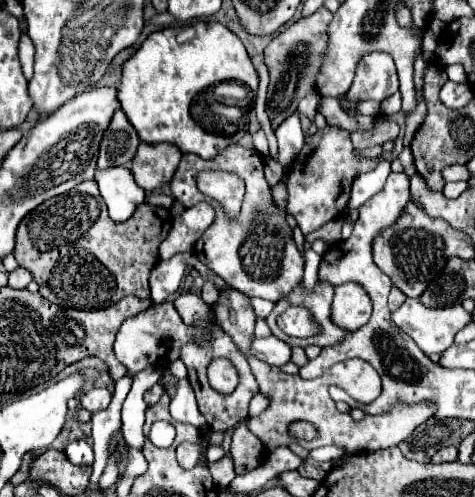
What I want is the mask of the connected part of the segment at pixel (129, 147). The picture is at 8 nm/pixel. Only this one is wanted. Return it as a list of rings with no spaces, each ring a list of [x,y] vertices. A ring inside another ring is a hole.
[[[116,110],[110,128],[106,130],[100,144],[98,170],[106,170],[112,166],[128,166],[136,156],[138,146],[140,146],[140,138],[134,126],[128,122],[122,110]]]

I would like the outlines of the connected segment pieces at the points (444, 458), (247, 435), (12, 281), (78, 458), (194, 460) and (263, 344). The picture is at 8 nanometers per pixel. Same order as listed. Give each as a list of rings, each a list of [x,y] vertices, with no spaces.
[[[446,446],[446,448],[440,448],[436,454],[434,454],[434,462],[454,462],[458,458],[458,448],[456,446]]]
[[[248,418],[236,424],[232,434],[232,446],[230,454],[236,466],[236,474],[244,474],[258,466],[258,460],[264,456],[264,446],[256,434],[248,430]]]
[[[16,268],[14,272],[8,274],[8,286],[10,288],[26,288],[30,284],[32,276],[26,268]]]
[[[84,438],[70,442],[68,448],[66,448],[66,456],[68,456],[74,464],[78,464],[78,466],[82,466],[82,464],[92,464],[92,460],[94,460],[92,446],[90,446],[90,442],[86,442]]]
[[[205,434],[202,437],[202,442],[198,444],[193,444],[189,442],[181,443],[176,448],[176,457],[178,464],[182,468],[192,468],[201,462],[201,453],[208,446],[209,434]]]
[[[276,336],[254,338],[252,354],[256,354],[260,360],[268,362],[270,366],[284,366],[292,358],[292,346],[282,342],[282,340],[278,340]]]

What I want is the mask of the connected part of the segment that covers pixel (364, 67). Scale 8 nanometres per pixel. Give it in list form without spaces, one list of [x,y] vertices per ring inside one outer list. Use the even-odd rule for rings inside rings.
[[[372,52],[372,54],[364,54],[364,58],[358,62],[352,88],[342,96],[342,100],[382,102],[394,92],[398,92],[398,74],[392,56],[384,52]]]

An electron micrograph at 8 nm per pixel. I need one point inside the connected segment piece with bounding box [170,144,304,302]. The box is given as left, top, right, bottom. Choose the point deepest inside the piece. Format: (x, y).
(256, 254)

